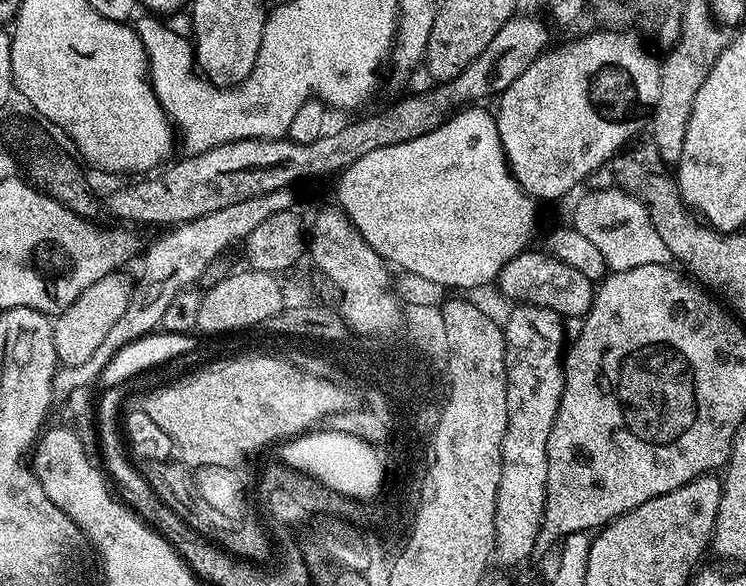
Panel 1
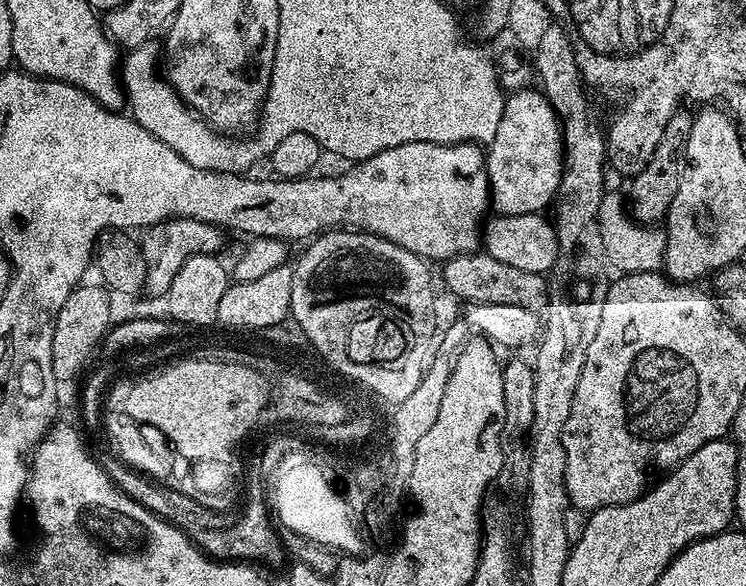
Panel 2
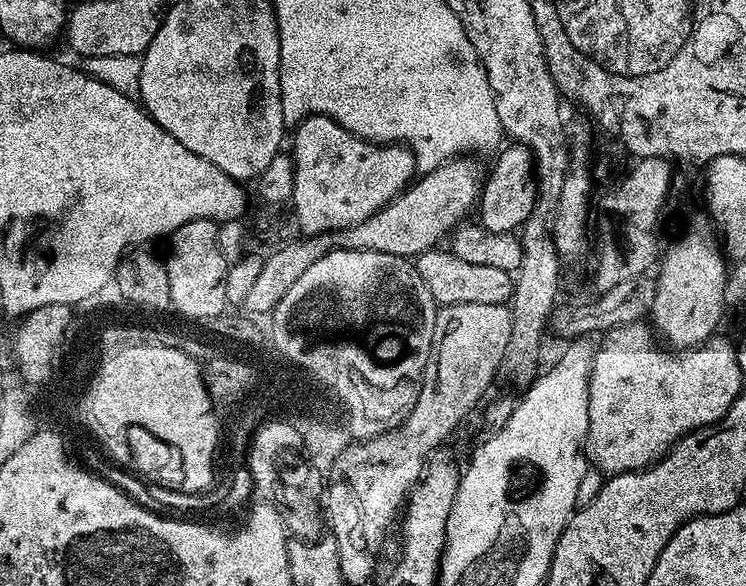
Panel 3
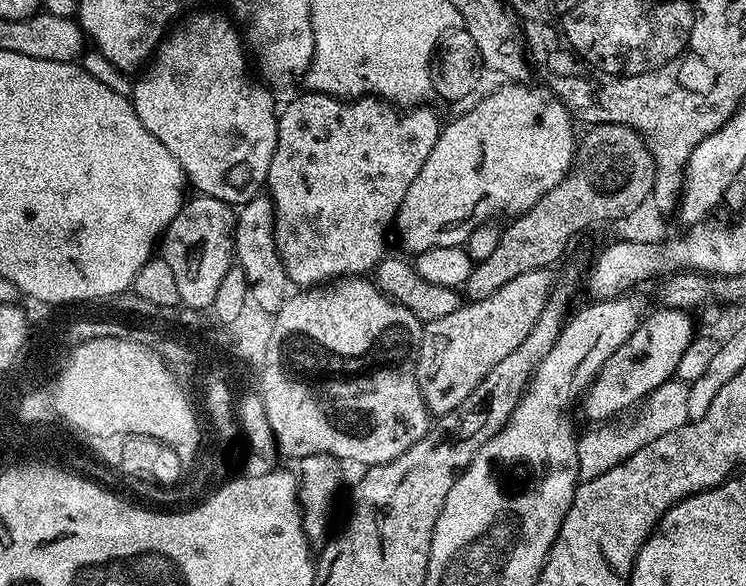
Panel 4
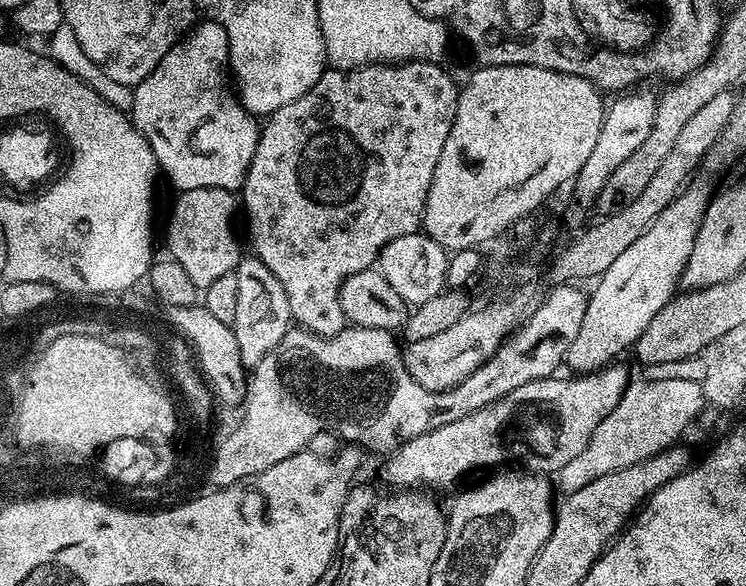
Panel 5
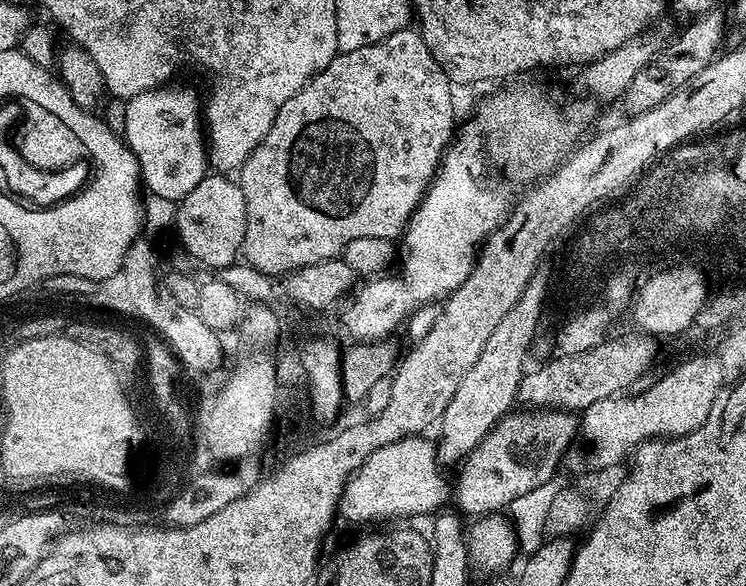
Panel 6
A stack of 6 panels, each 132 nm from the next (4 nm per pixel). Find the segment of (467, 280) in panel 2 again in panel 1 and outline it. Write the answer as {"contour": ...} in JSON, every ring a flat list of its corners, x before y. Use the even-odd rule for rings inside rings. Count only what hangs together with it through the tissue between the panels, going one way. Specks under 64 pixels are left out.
{"contour":[[543,250,532,251,520,252,513,260,506,262,506,266,502,266,498,277,501,294,506,299,512,300,511,302,537,304,550,309,552,312,559,312,561,317,564,318,569,318,568,316,577,316,577,318,587,316,592,308,593,281,588,280,586,274,574,270,574,266,549,256]]}

